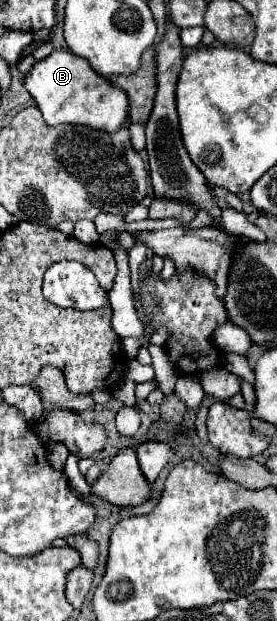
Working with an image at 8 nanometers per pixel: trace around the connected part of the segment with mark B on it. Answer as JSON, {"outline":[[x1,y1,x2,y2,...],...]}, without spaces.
{"outline":[[53,50,47,58,35,62,35,66,25,74,23,84,49,126,69,122,115,132,127,120,127,94,121,88,111,86,107,78,99,76,87,64,87,60,75,56,69,50]]}

